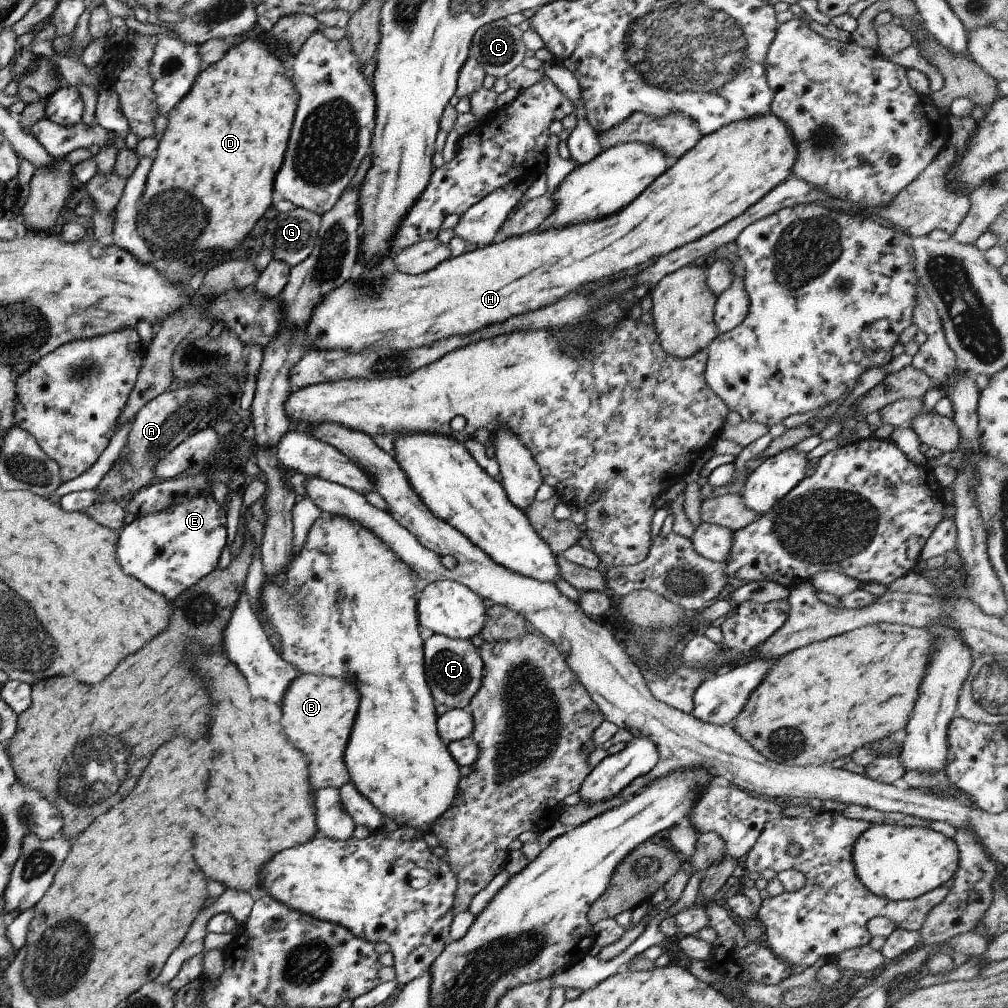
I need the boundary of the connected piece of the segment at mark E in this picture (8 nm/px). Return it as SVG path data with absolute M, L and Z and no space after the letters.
M176 494L166 509L137 515L118 532L115 556L125 574L137 578L142 585L159 593L165 600L176 600L185 589L196 584L218 566L218 558L225 546L225 512L211 494Z

